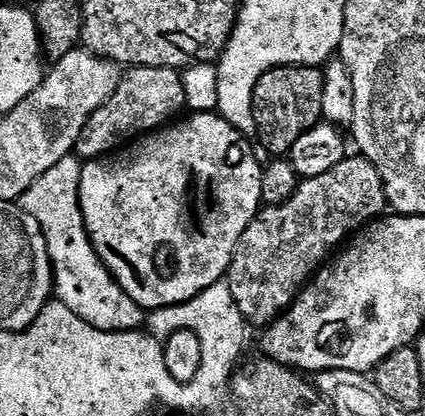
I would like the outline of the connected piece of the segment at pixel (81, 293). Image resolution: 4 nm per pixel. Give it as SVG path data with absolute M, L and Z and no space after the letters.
M69 155L61 159L58 163L40 176L35 183L18 200L21 209L25 209L34 219L38 219L38 227L42 227L48 254L52 260L52 276L54 278L54 297L70 307L78 319L90 323L98 331L110 331L111 333L121 333L122 331L137 331L145 324L146 311L110 275L110 271L102 263L102 259L94 251L92 241L88 237L88 232L82 219L82 207L80 206L80 183L81 183L81 160Z

